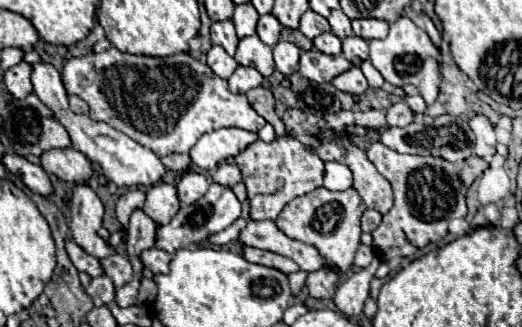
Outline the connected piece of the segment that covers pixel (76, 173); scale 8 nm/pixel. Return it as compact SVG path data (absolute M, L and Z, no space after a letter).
M71 147L41 155L41 167L47 173L57 175L61 181L71 181L71 183L89 183L89 179L93 177L91 159Z

